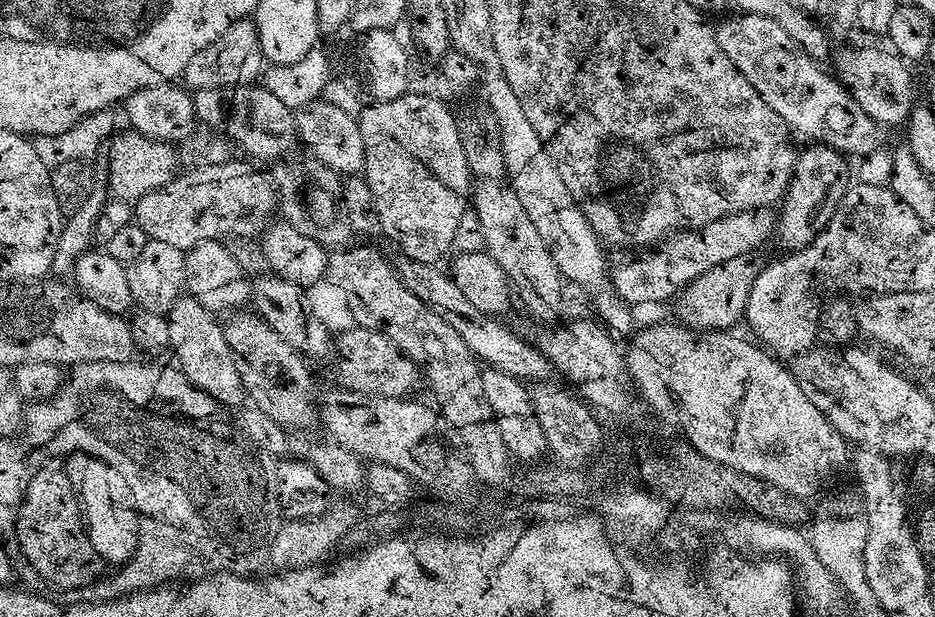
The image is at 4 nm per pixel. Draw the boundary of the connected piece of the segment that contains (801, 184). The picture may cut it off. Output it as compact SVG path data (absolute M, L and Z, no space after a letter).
M813 143L808 147L810 148L806 149L805 152L803 149L796 157L796 169L782 201L784 209L781 210L780 216L778 212L778 236L780 232L780 238L786 246L785 249L788 250L806 247L828 225L832 211L840 205L840 199L844 197L844 193L850 187L847 164L849 161L843 153L829 148L824 143Z

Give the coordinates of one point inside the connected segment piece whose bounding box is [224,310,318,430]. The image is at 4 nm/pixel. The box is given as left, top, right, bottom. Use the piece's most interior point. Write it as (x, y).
(278, 374)

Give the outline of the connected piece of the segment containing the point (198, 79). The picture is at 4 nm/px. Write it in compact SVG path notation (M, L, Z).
M238 18L210 46L202 46L190 62L186 62L182 80L189 89L210 90L211 88L232 88L236 84L250 84L261 79L266 68L262 44L259 42L256 21L252 18Z

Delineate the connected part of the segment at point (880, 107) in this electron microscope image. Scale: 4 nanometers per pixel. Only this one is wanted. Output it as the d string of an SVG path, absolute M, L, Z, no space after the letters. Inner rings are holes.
M844 46L841 52L835 53L835 75L848 89L854 101L865 110L879 125L907 125L912 109L917 107L918 100L914 88L916 80L912 77L913 65L905 60L899 52L888 50L885 56L873 46Z

